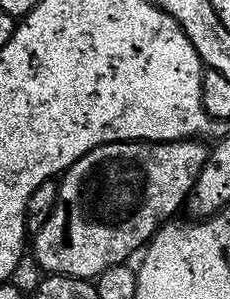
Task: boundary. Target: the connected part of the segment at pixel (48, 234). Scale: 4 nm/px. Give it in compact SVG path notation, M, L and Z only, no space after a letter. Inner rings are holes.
M198 140L170 145L102 145L87 153L62 174L55 210L35 241L35 257L42 272L91 281L113 267L128 264L135 252L146 250L160 229L176 220L175 212L190 193L192 196L197 174L208 161L209 149L207 153Z

